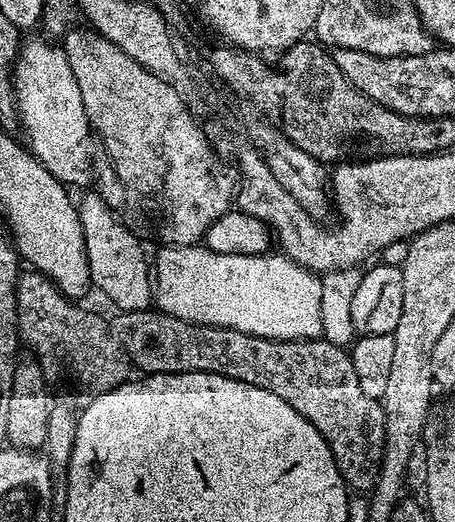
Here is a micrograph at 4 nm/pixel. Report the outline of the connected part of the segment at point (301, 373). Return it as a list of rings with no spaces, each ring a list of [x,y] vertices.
[[[36,272],[22,273],[17,280],[17,324],[18,332],[21,334],[22,343],[26,347],[29,346],[34,355],[42,363],[62,362],[67,369],[73,373],[73,378],[85,390],[90,390],[90,395],[96,396],[103,392],[111,392],[117,386],[121,386],[130,381],[131,375],[136,372],[138,375],[147,374],[182,374],[183,372],[207,372],[208,374],[218,374],[219,376],[227,376],[231,380],[239,380],[243,384],[255,384],[255,388],[267,388],[267,392],[275,392],[275,396],[279,396],[279,400],[287,400],[287,404],[291,404],[291,408],[295,408],[295,412],[299,412],[299,416],[303,416],[311,424],[315,424],[315,428],[323,436],[323,440],[327,440],[327,444],[333,453],[335,464],[339,468],[339,472],[343,476],[346,487],[350,491],[365,490],[372,491],[374,484],[379,480],[379,472],[381,471],[381,461],[383,460],[383,448],[385,447],[385,407],[378,399],[367,396],[367,392],[363,392],[363,387],[359,384],[359,379],[355,377],[355,364],[348,349],[336,346],[330,342],[326,342],[324,338],[296,338],[295,340],[279,340],[278,338],[264,338],[263,336],[251,336],[247,332],[239,332],[235,328],[227,328],[226,326],[200,326],[194,322],[187,320],[179,320],[170,314],[162,314],[156,308],[147,310],[126,310],[124,312],[114,313],[114,318],[104,318],[101,314],[96,314],[93,310],[84,310],[81,304],[70,300],[49,281],[43,274]]]

